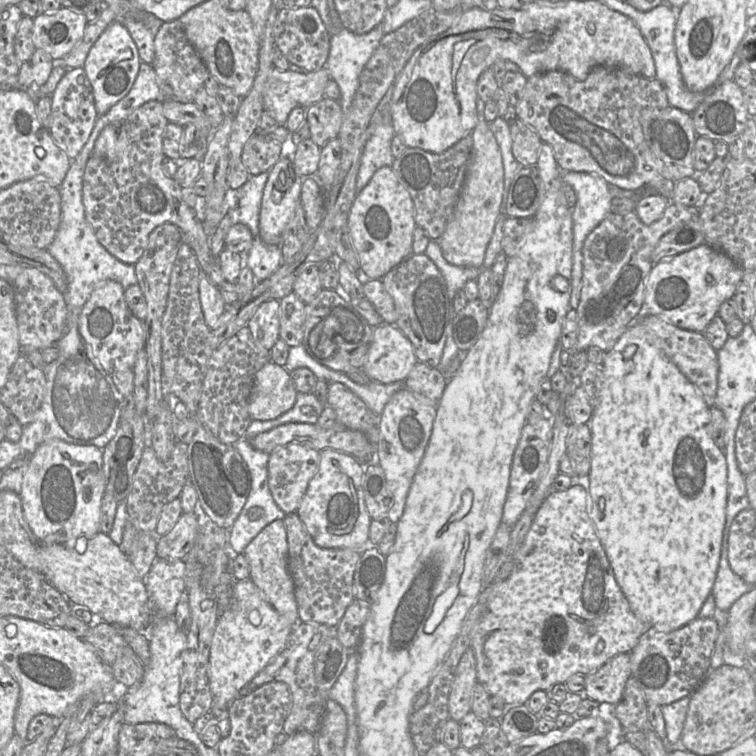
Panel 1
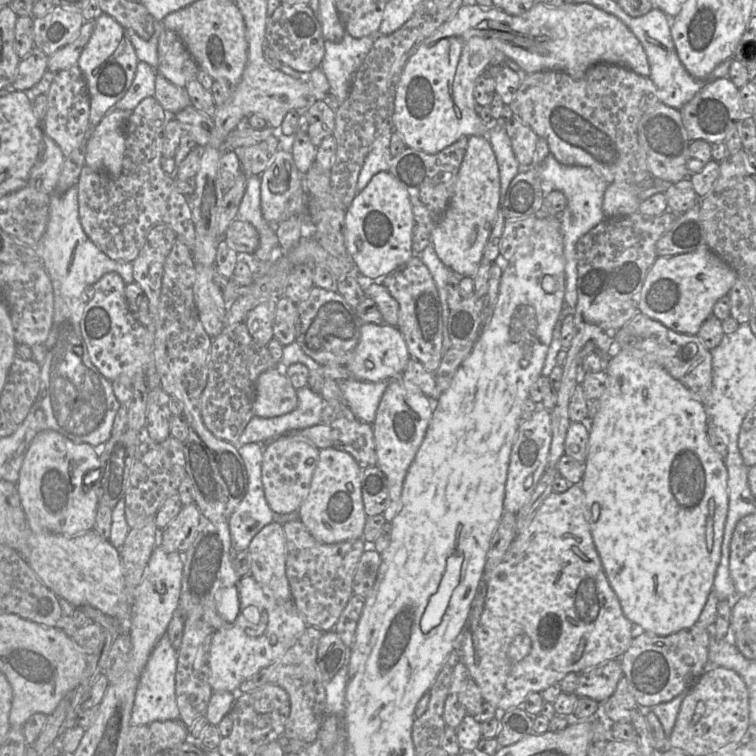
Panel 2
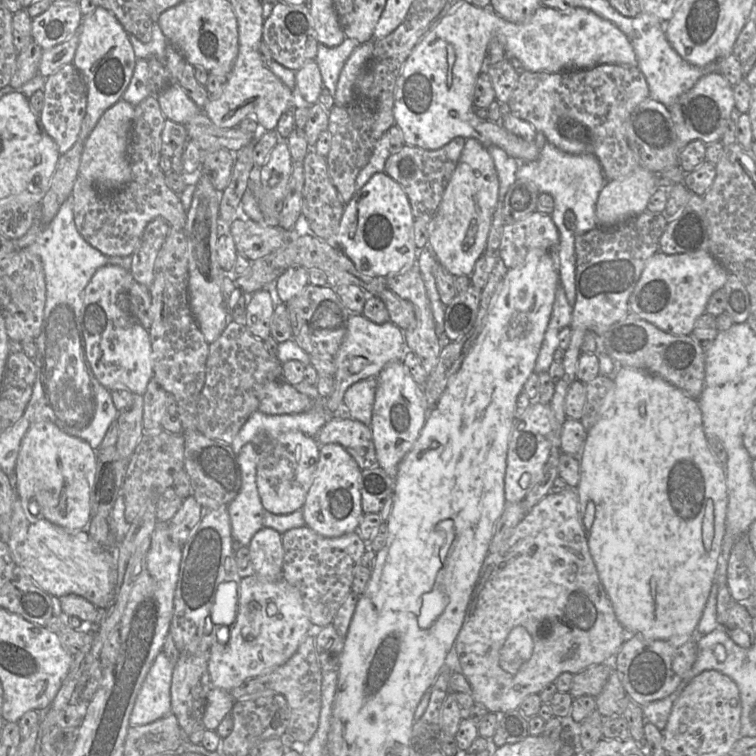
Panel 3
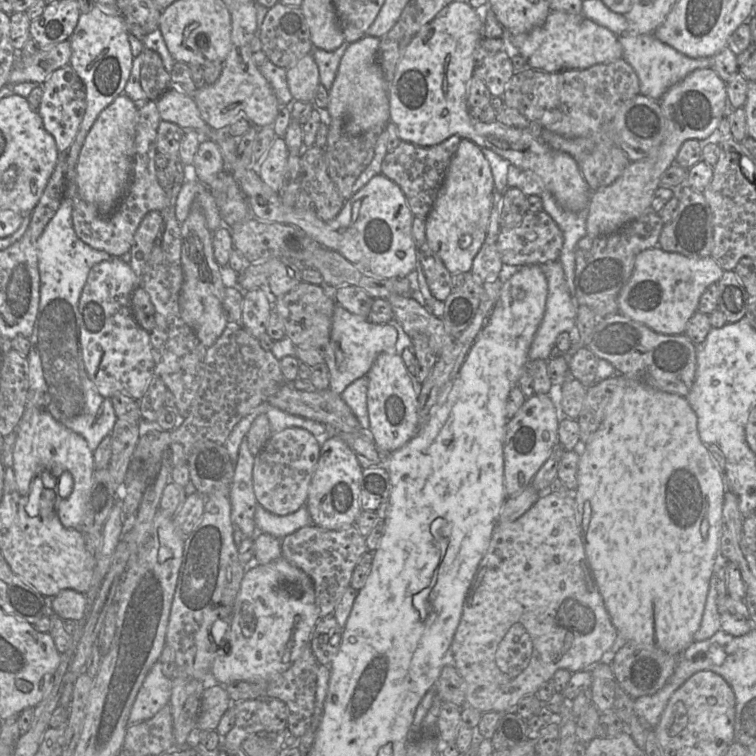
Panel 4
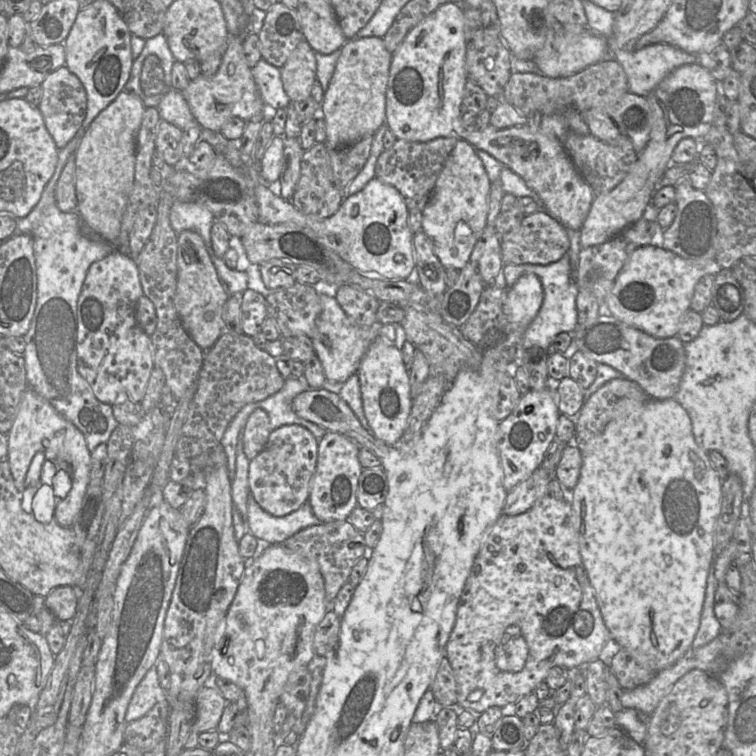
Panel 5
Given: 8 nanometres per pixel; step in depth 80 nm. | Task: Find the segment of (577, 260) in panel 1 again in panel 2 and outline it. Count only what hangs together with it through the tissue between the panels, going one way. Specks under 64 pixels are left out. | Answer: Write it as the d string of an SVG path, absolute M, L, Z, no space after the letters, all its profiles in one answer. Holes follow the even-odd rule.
M551 153L541 164L533 165L532 168L536 169L540 177L544 194L557 190L561 191L567 199L566 208L557 214L556 217L560 223L564 244L566 275L565 305L573 309L574 313L578 301L576 244L583 235L606 219L602 210L602 203L608 183L591 168L563 165Z

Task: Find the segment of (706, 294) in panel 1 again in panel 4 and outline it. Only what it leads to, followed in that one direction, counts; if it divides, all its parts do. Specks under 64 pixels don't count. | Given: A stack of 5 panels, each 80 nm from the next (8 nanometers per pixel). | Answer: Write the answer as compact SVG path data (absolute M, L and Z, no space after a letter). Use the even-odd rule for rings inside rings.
M653 247L635 258L634 270L618 294L619 312L665 335L684 334L687 322L698 311L705 289L717 283L724 270L711 257L691 258Z

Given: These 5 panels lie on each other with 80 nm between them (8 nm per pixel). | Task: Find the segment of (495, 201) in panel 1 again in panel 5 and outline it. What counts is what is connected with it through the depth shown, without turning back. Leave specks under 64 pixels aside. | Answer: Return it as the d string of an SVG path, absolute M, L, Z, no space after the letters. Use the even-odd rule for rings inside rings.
M458 140L422 210L422 230L431 239L435 254L445 269L462 269L487 225L491 181L477 149Z

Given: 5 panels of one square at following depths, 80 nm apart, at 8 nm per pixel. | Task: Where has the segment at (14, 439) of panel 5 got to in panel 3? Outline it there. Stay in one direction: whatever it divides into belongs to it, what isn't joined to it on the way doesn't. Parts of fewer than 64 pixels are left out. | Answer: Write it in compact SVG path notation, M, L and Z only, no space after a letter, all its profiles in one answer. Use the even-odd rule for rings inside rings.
M51 421L34 424L24 436L16 461L16 492L27 519L35 523L46 519L68 531L81 531L91 521L91 490L97 468L97 451L86 441L63 432Z

